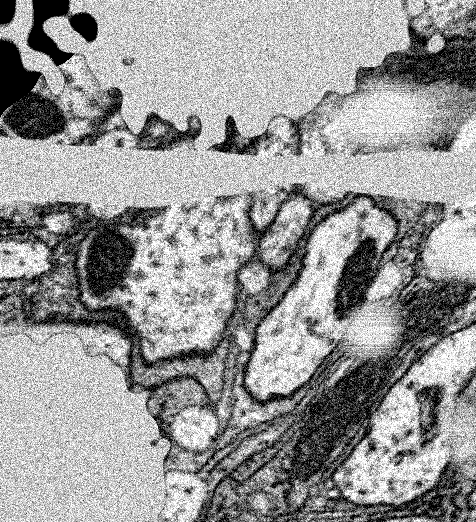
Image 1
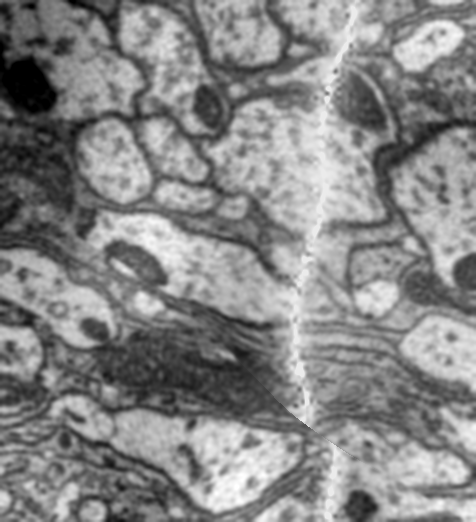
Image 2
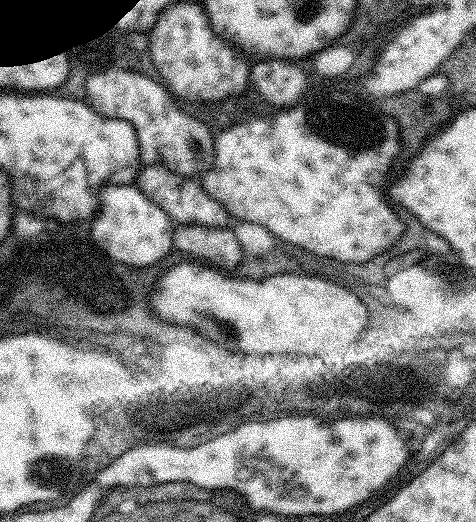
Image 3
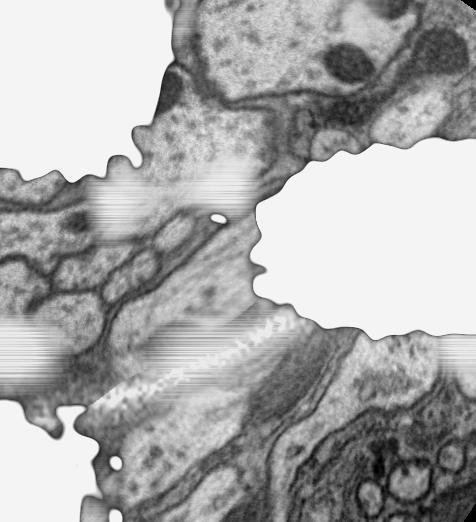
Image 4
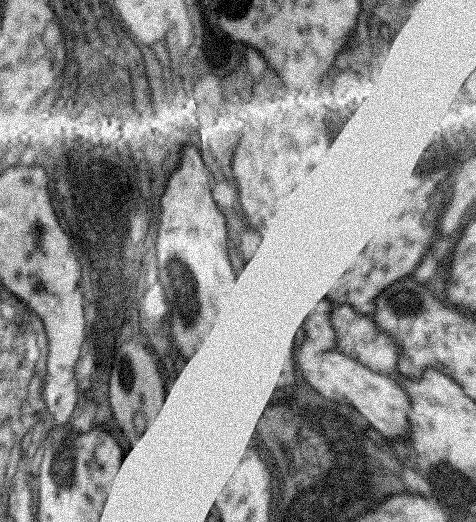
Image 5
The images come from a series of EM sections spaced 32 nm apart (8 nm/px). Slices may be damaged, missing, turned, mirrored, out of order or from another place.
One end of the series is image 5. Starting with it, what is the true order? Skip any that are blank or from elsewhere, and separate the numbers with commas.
5, 2, 1, 4, 3

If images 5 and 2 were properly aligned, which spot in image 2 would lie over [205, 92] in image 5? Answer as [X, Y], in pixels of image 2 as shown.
[381, 298]

